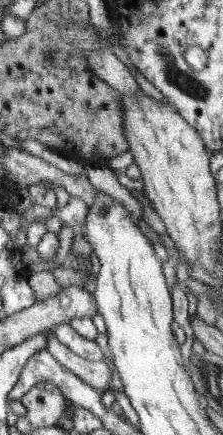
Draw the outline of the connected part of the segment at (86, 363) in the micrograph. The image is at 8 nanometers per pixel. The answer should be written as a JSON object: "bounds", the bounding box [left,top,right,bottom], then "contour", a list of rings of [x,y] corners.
{"bounds":[43,329,112,394],"contour":[[[54,329],[45,330],[43,333],[47,335],[47,346],[45,348],[61,366],[65,366],[73,374],[77,374],[85,384],[91,386],[98,393],[102,394],[108,390],[112,374],[109,363],[105,363],[104,360],[87,360],[75,354],[70,348],[57,340]]]}

